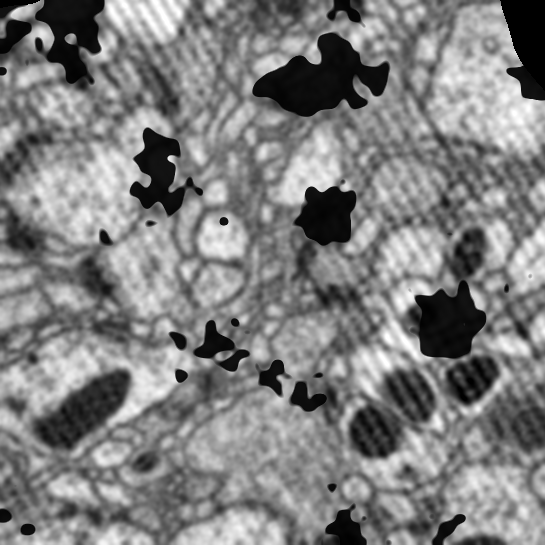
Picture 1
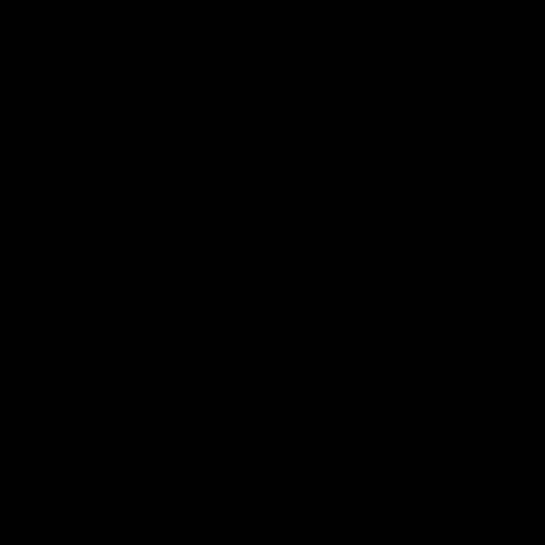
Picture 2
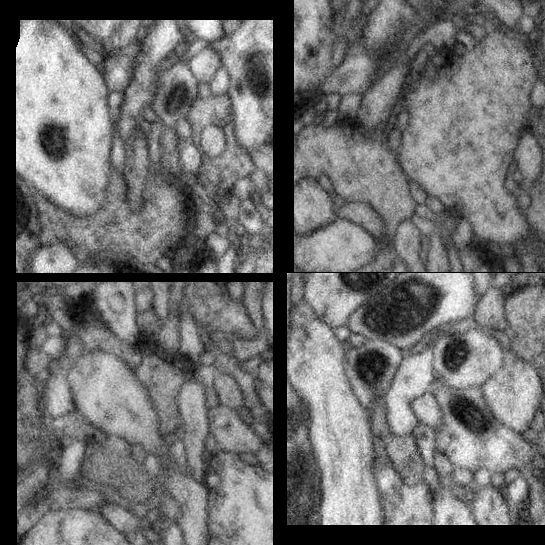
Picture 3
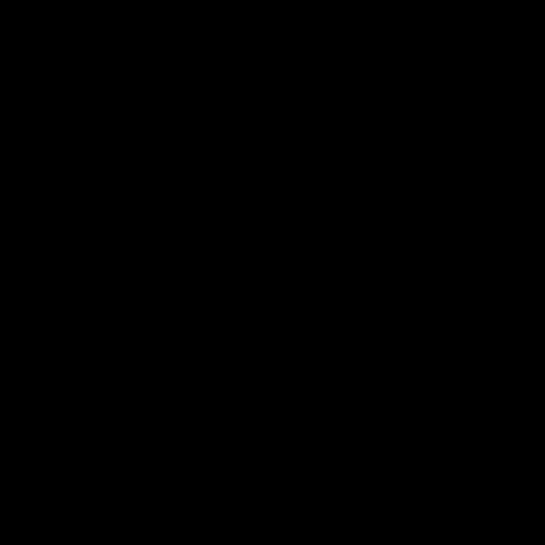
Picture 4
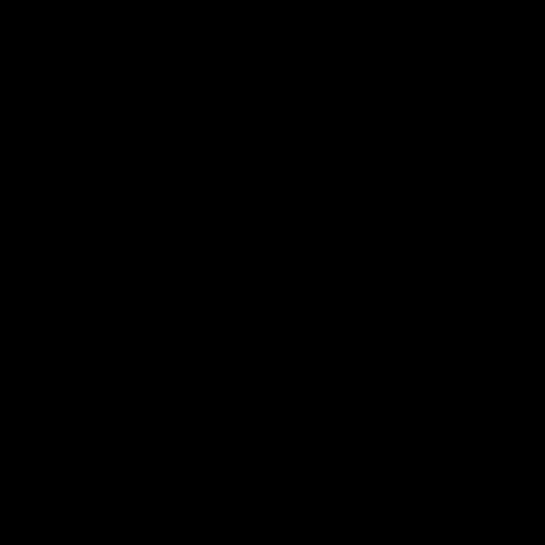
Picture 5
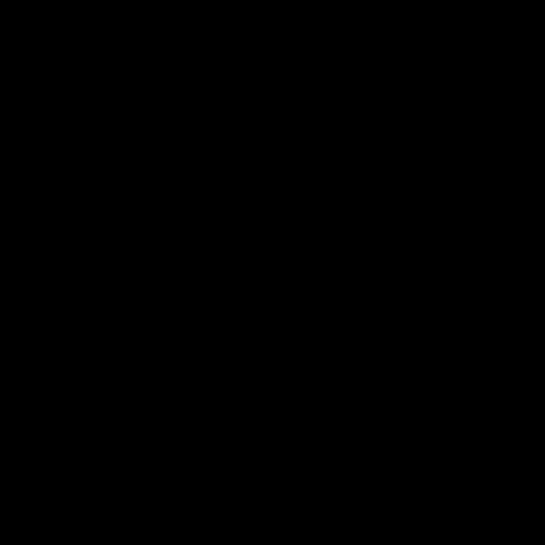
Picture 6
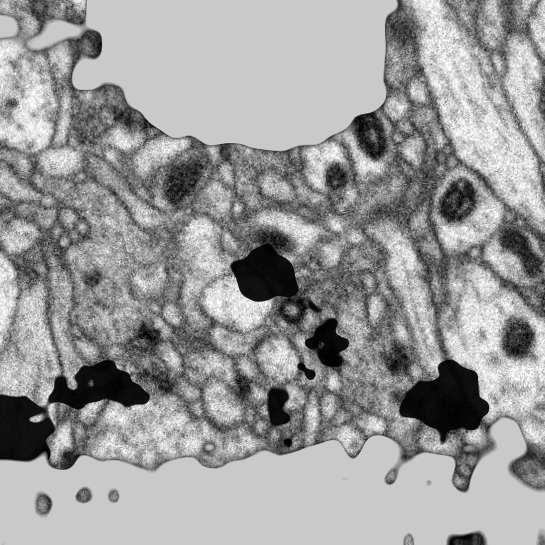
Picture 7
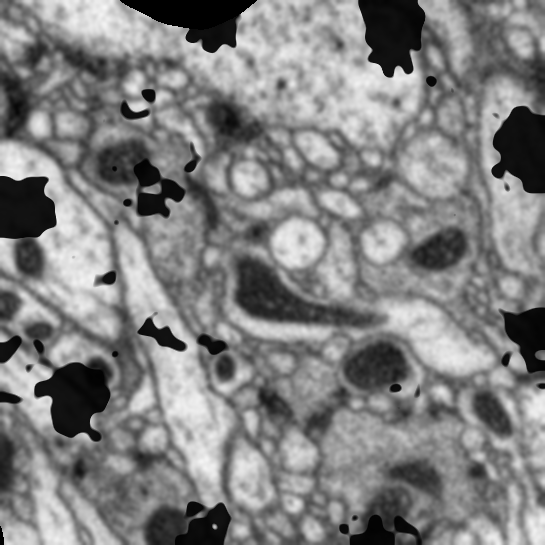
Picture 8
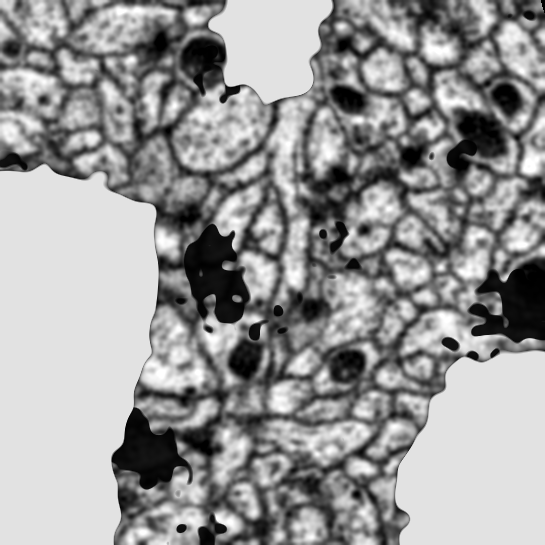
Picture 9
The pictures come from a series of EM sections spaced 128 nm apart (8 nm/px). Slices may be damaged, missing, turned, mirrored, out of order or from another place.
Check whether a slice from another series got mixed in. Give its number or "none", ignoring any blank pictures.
9

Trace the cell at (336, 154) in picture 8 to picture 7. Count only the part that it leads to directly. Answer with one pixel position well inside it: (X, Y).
(222, 407)

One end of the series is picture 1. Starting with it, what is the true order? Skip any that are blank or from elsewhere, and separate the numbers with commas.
1, 3, 7, 8

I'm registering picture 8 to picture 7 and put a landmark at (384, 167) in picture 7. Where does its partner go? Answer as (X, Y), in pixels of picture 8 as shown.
(171, 390)

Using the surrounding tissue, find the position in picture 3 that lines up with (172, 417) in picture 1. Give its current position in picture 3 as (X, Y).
(208, 135)

